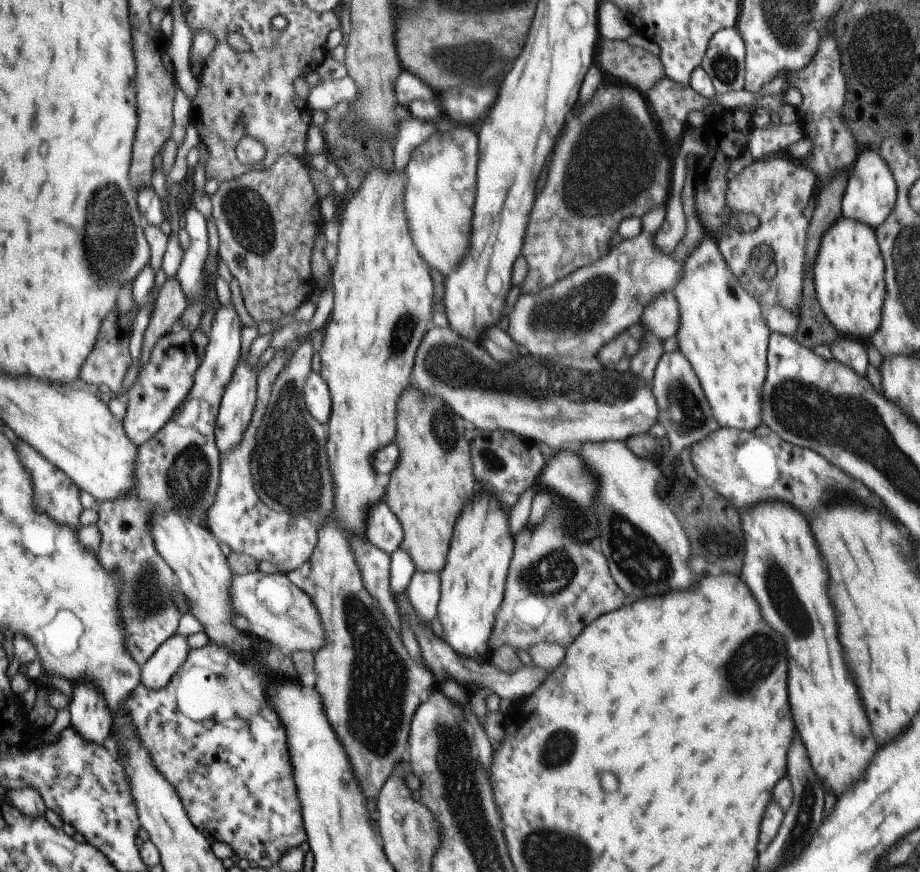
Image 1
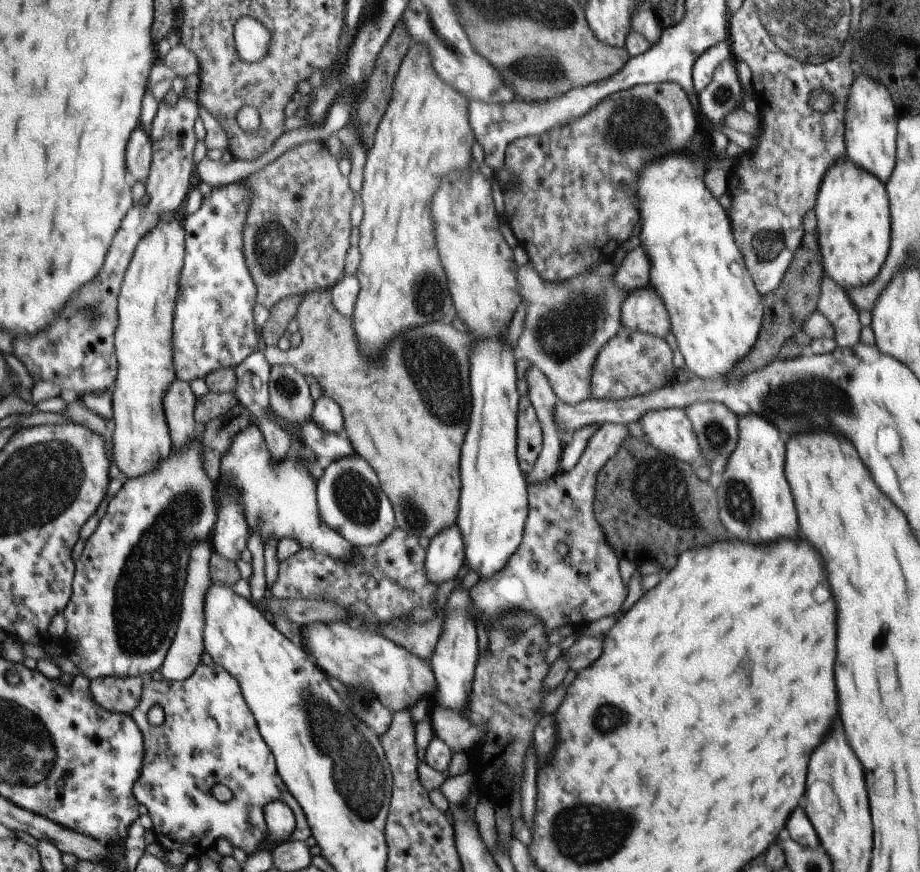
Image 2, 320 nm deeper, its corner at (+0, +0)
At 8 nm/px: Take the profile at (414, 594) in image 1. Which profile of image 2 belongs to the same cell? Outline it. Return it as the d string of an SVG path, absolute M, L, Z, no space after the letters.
M456 524L443 528L429 540L424 557L425 578L431 584L453 580L463 565L463 540Z

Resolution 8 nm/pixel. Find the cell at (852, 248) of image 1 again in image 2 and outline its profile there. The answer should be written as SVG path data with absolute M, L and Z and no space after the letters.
M846 158L827 168L817 190L815 242L824 275L844 291L865 286L881 268L889 248L889 210L884 184Z

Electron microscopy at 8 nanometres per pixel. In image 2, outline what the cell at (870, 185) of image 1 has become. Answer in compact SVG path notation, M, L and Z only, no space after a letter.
M857 72L853 75L853 82L849 88L849 98L845 102L843 140L845 157L853 162L857 168L875 176L881 184L889 179L896 162L896 121L891 98L887 90L871 80L867 74Z

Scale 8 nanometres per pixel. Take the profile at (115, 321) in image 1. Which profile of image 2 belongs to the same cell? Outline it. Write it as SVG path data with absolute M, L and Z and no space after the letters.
M179 97L175 104L158 100L157 112L148 134L151 162L145 184L145 200L133 203L125 212L97 278L89 284L83 284L81 290L71 296L53 324L37 332L35 340L33 336L15 338L15 356L27 366L33 382L52 381L65 392L75 392L85 400L105 392L113 385L116 374L114 331L117 327L117 298L123 276L141 236L145 236L145 232L159 222L159 215L179 208L187 197L193 174L192 153L196 143L193 125L197 116L197 104L188 98Z

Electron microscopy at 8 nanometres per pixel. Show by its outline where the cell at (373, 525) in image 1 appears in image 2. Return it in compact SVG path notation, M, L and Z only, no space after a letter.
M353 454L333 460L315 484L317 514L321 521L337 534L341 534L353 547L377 546L395 528L393 506L385 492L381 492L375 472L369 464Z

